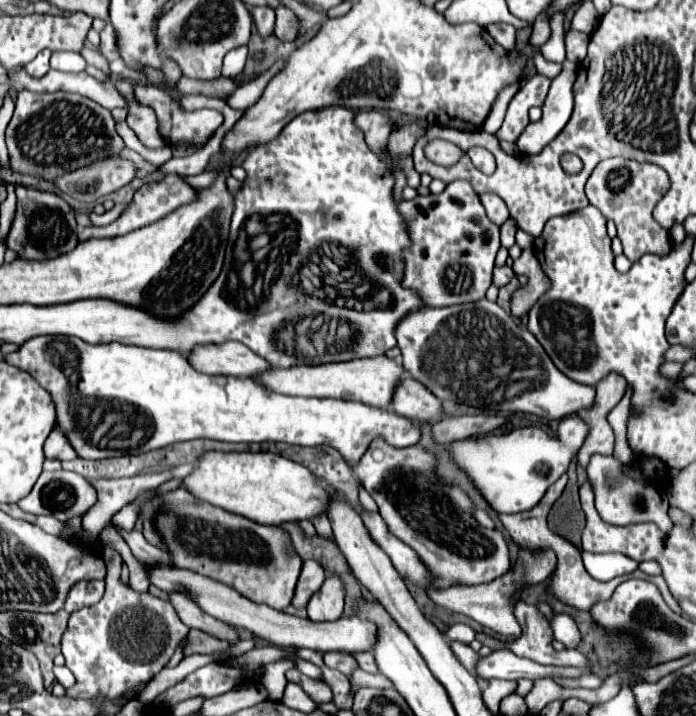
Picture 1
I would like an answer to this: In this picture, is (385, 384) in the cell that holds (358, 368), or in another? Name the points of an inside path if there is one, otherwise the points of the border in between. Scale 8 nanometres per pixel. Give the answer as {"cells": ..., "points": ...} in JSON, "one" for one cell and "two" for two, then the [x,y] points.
{"cells":"one","points":[[372,382]]}

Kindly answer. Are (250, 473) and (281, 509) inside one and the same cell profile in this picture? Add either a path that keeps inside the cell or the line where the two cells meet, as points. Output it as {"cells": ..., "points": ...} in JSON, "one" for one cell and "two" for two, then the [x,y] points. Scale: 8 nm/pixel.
{"cells":"one","points":[[273,505]]}

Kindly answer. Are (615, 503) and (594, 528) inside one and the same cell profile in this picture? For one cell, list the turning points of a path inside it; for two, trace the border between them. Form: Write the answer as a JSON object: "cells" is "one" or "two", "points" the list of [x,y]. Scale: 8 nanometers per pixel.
{"cells":"two","points":[[589,479],[594,489],[595,507],[600,518],[605,523],[614,526],[625,526],[653,522],[666,536]]}

